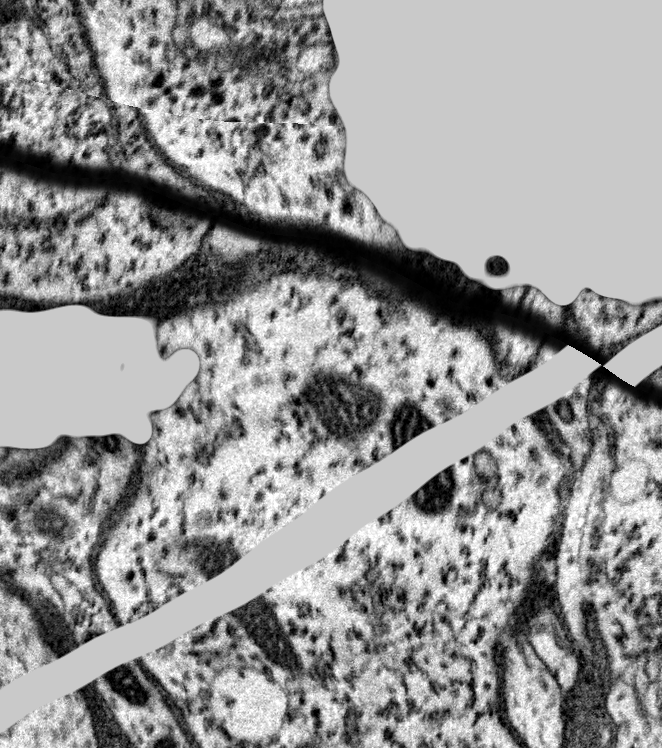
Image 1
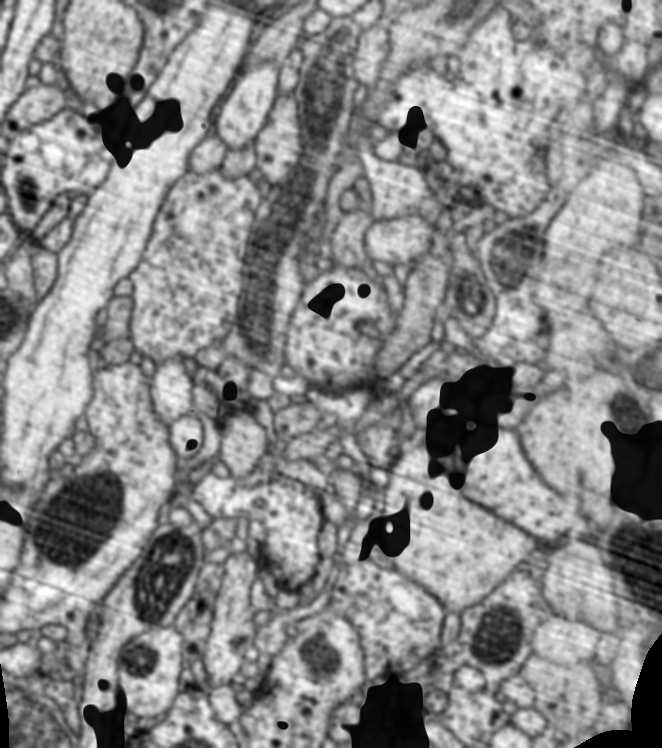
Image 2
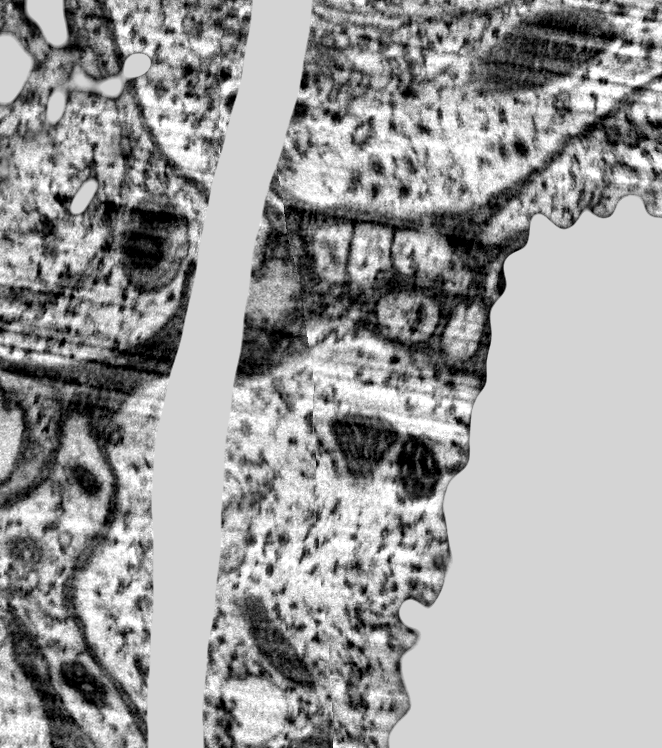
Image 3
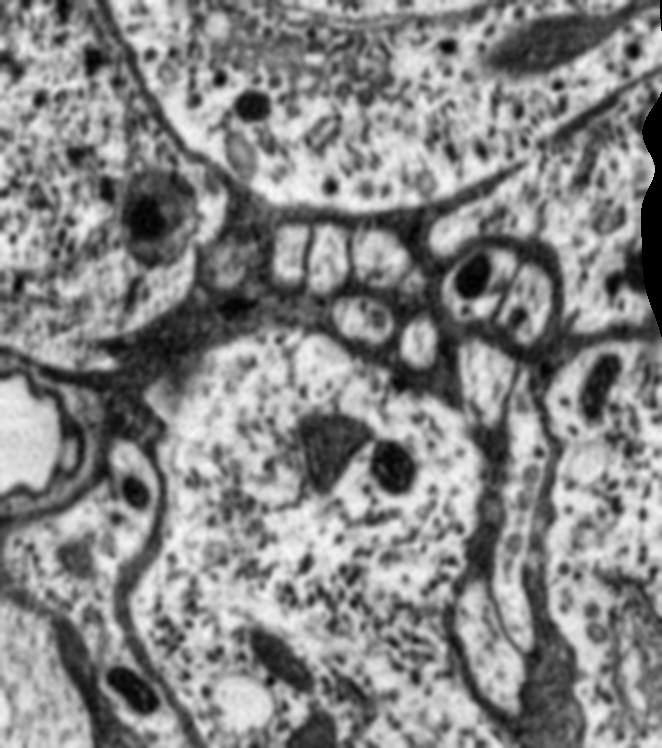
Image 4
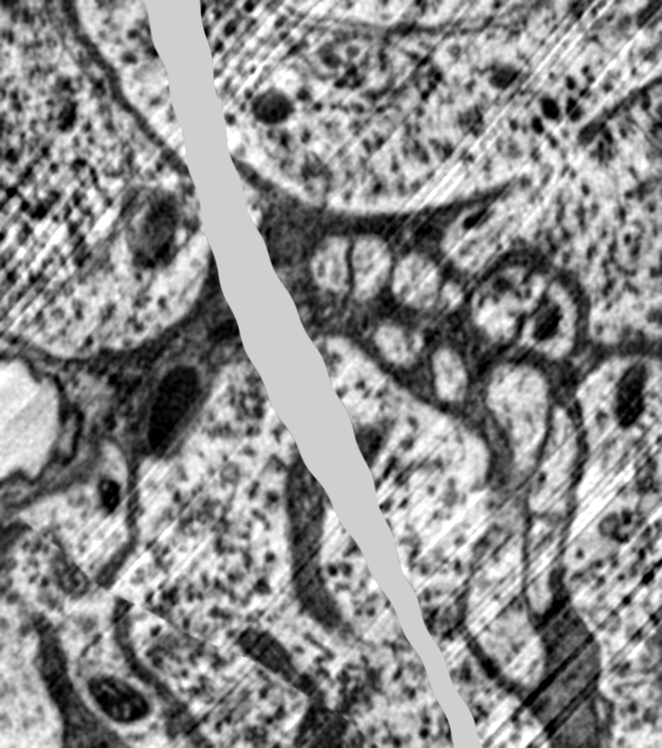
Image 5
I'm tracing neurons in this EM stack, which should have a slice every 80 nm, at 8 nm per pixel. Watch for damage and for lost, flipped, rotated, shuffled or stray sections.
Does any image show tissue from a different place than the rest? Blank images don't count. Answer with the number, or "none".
2

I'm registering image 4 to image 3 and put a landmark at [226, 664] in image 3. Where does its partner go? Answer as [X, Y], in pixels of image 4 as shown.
[212, 661]

